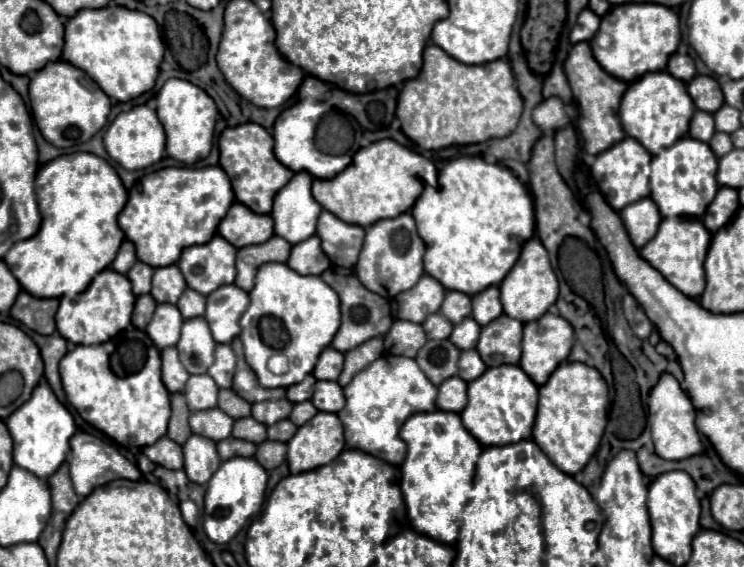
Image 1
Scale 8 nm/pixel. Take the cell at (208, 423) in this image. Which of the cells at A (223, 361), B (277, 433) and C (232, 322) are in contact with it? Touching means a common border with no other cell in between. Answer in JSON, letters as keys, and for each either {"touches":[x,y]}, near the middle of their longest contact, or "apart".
{"A":"apart","B":"apart","C":"apart"}

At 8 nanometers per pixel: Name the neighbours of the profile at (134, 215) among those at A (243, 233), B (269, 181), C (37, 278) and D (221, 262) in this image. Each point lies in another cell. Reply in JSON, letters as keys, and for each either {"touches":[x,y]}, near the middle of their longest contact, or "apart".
{"A":{"touches":[225,215]},"B":{"touches":[229,181]},"C":{"touches":[120,212]},"D":{"touches":[195,245]}}

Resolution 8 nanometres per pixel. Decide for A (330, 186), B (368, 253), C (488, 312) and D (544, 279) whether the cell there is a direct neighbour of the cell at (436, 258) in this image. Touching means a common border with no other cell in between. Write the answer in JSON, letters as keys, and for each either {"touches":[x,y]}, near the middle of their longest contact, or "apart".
{"A":{"touches":[424,188]},"B":{"touches":[421,238]},"C":{"touches":[486,288]},"D":{"touches":[516,260]}}

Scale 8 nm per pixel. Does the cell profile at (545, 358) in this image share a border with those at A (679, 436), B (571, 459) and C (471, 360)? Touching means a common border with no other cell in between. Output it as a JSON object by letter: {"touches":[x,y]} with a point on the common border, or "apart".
{"A":"apart","B":{"touches":[552,372]},"C":"apart"}

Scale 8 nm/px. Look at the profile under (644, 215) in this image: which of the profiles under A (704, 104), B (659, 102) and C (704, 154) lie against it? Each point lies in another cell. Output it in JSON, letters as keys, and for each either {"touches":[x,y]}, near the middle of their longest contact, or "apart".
{"A":"apart","B":"apart","C":{"touches":[656,207]}}

